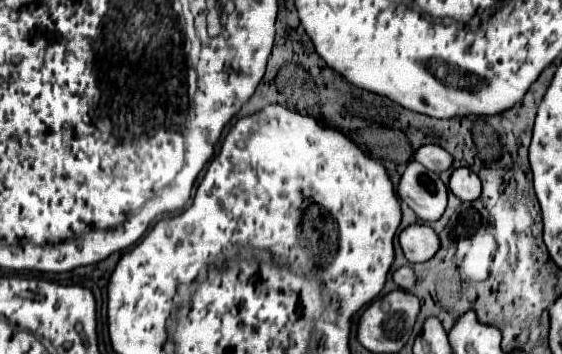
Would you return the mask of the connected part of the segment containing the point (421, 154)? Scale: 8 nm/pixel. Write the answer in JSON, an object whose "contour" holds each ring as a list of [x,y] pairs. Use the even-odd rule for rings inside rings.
{"contour":[[[423,145],[415,151],[415,161],[419,161],[421,165],[425,165],[427,169],[441,173],[445,169],[449,169],[451,165],[451,155],[445,149],[439,149],[437,145]]]}

